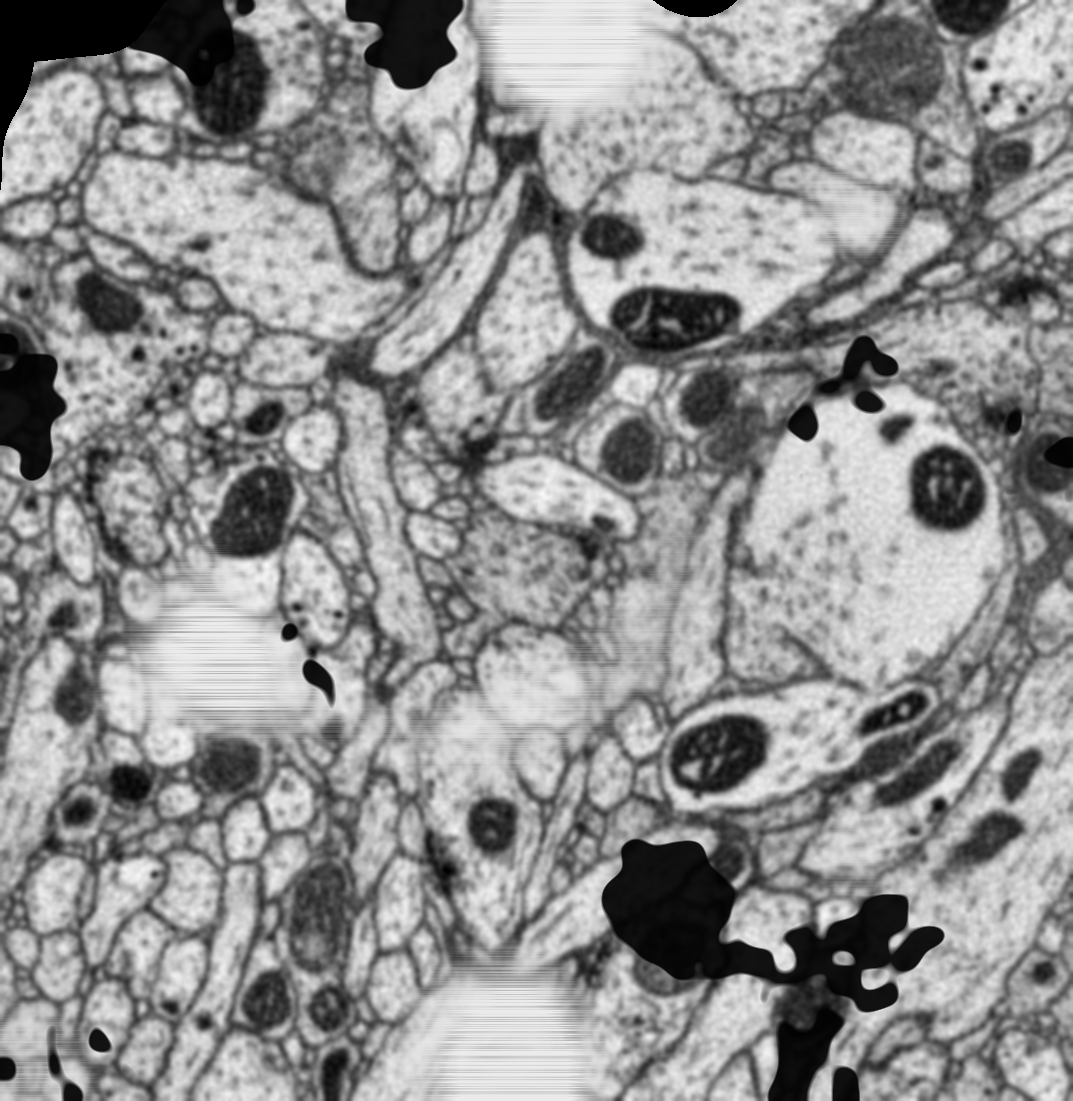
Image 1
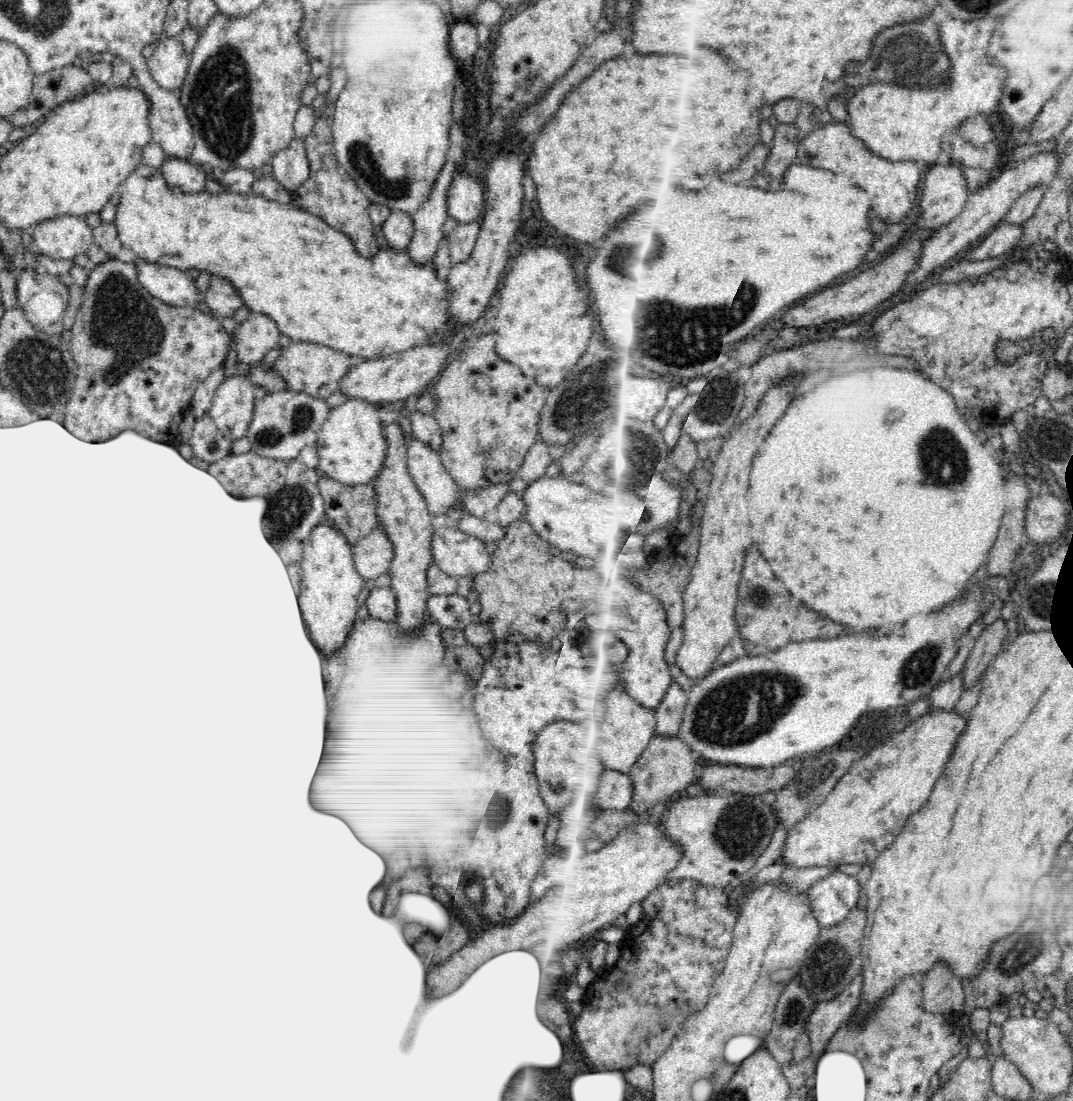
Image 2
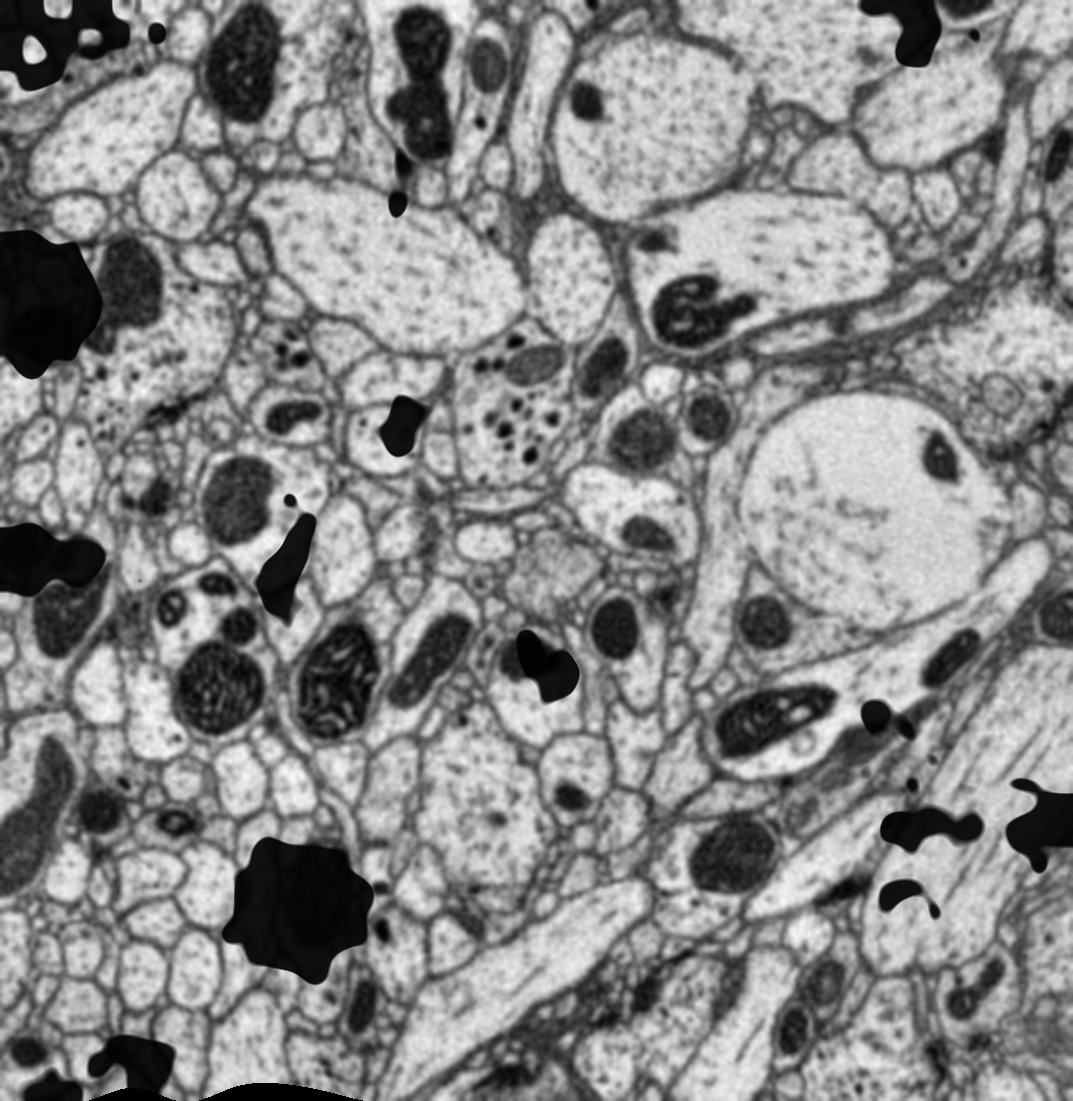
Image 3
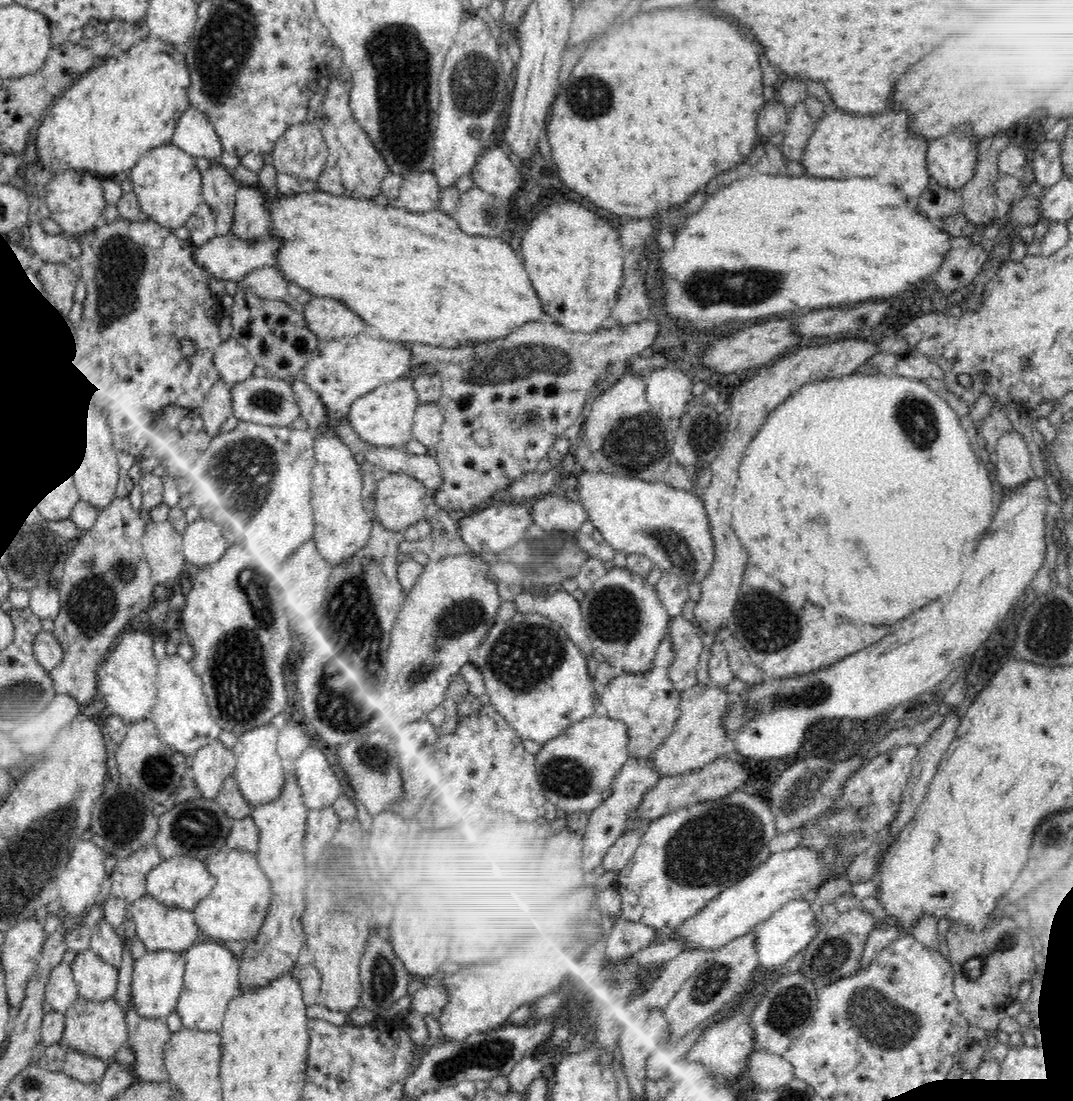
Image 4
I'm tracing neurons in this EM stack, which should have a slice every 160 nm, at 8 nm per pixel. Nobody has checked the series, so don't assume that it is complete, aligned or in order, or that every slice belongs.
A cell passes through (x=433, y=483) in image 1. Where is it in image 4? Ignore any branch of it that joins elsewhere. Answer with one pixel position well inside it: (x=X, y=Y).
(x=428, y=418)

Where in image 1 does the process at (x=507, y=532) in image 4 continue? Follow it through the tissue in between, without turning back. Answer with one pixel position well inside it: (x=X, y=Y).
(x=435, y=537)

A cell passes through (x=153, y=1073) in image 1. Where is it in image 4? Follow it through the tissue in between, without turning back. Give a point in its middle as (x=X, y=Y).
(x=193, y=1058)

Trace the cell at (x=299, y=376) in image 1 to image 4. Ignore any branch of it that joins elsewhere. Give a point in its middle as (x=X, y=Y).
(x=327, y=319)

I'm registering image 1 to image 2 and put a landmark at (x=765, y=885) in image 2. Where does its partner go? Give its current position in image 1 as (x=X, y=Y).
(x=750, y=916)

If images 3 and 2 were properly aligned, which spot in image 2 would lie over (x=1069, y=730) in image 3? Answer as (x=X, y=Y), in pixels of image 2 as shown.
(x=1066, y=723)

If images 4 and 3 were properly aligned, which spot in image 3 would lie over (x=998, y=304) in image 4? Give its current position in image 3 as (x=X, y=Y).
(x=1003, y=323)

